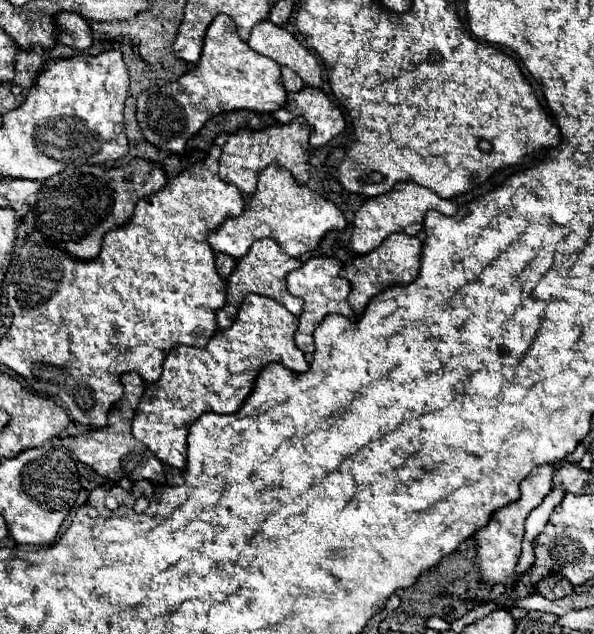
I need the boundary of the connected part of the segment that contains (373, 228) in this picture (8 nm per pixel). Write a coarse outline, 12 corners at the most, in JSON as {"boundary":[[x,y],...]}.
{"boundary":[[410,181],[368,199],[354,215],[350,247],[364,255],[392,233],[418,235],[454,201]]}

